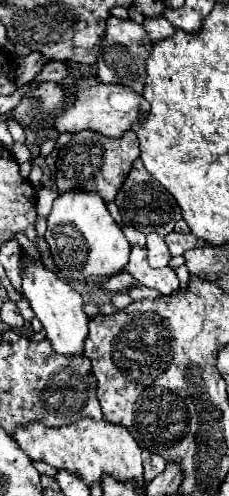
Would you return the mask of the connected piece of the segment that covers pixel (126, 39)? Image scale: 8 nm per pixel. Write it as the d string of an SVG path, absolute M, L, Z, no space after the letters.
M110 16L106 38L100 46L100 56L98 56L98 78L104 84L122 84L140 94L144 88L144 76L146 76L144 64L150 52L152 52L152 40L144 32L142 24L136 24L130 18L122 20L122 18Z

